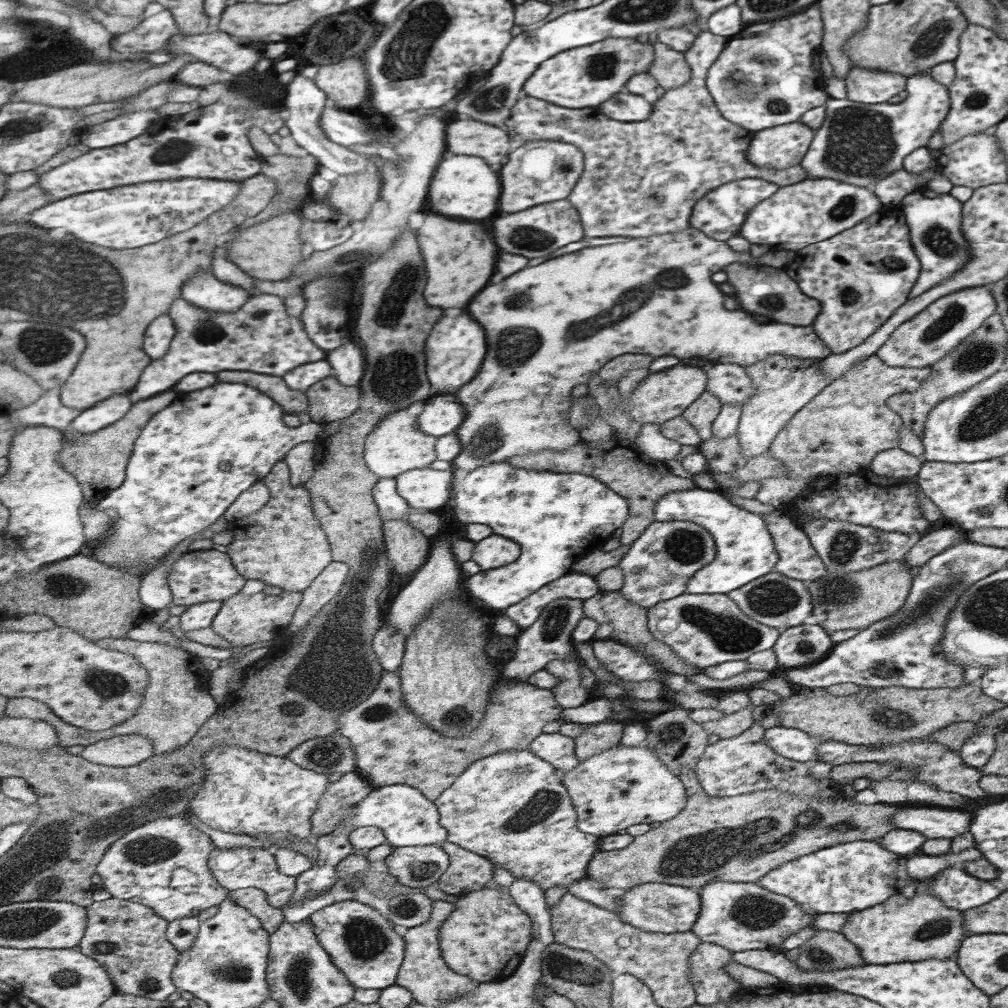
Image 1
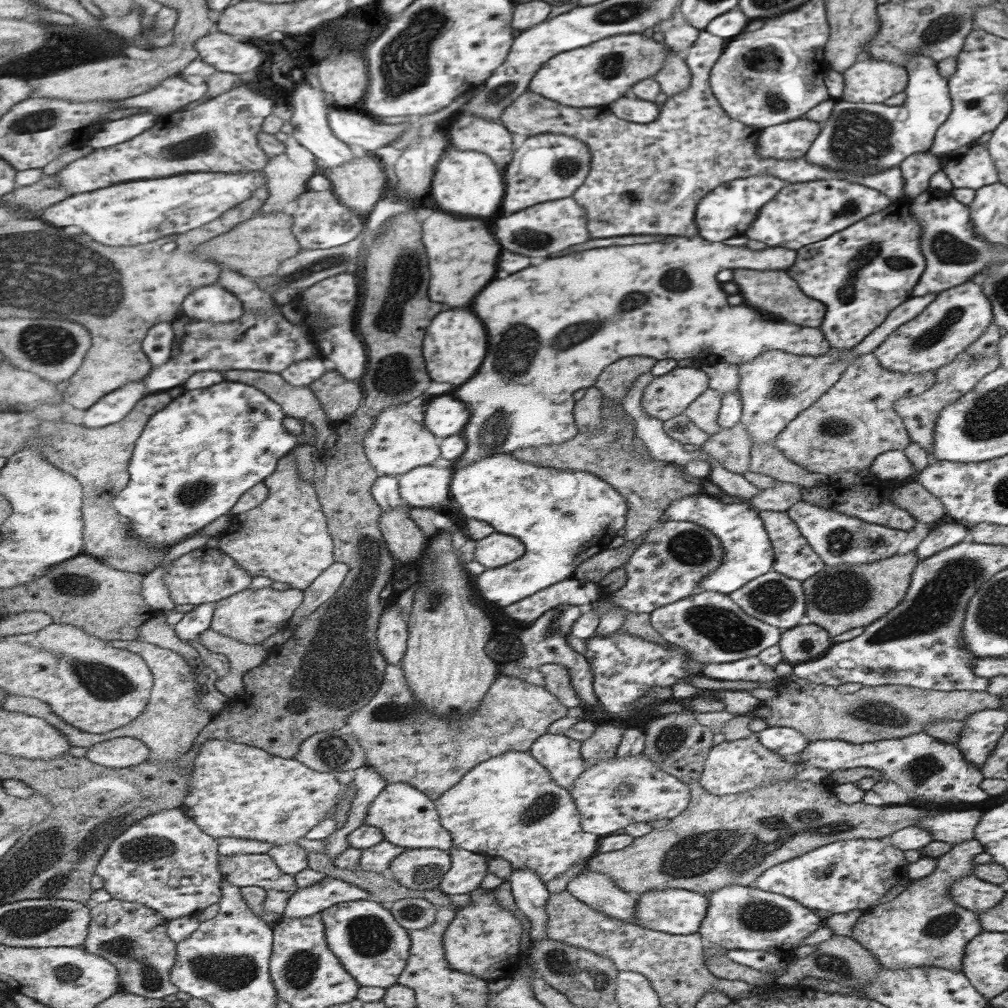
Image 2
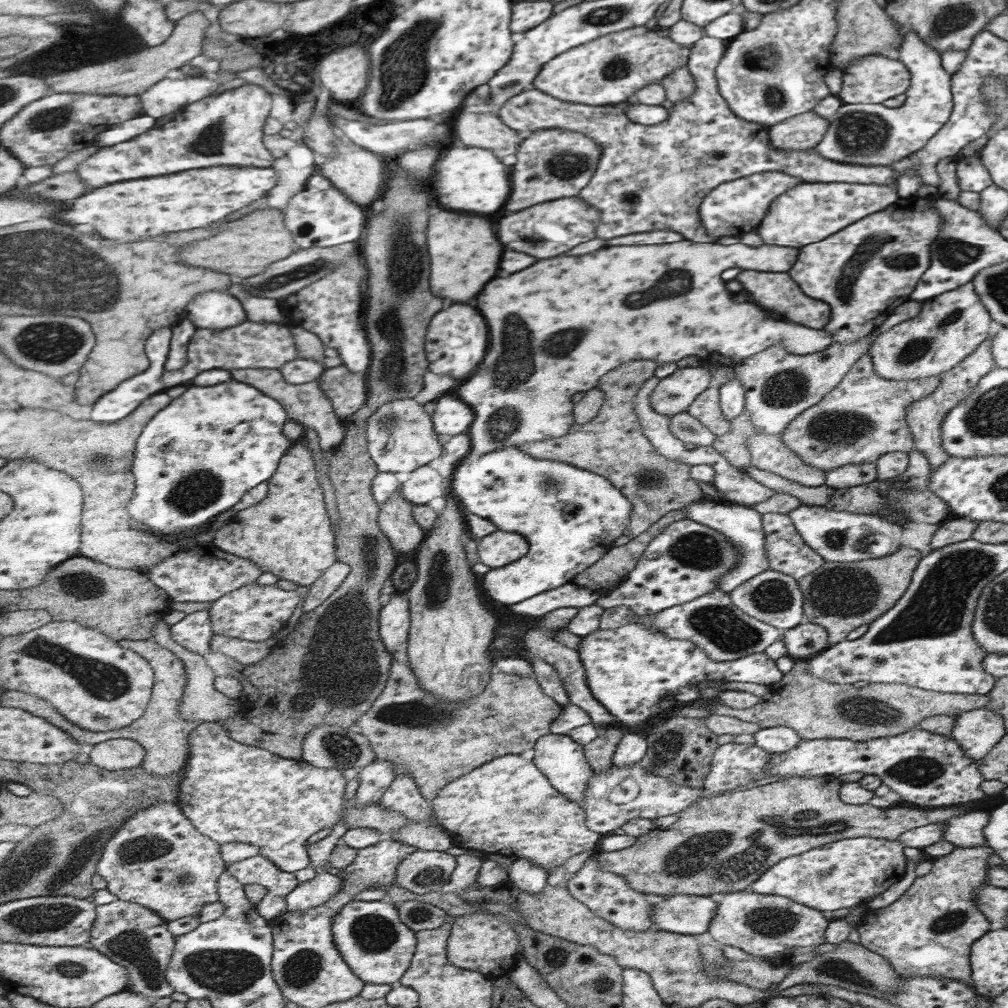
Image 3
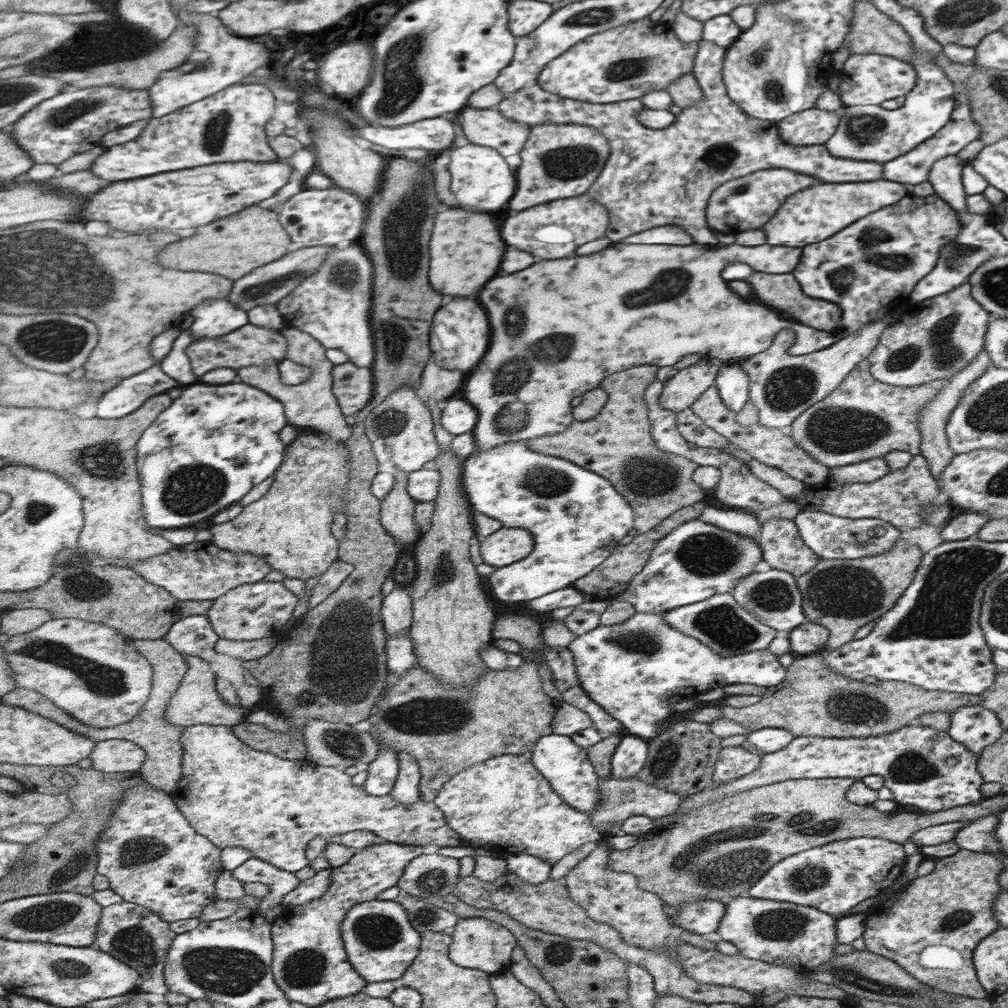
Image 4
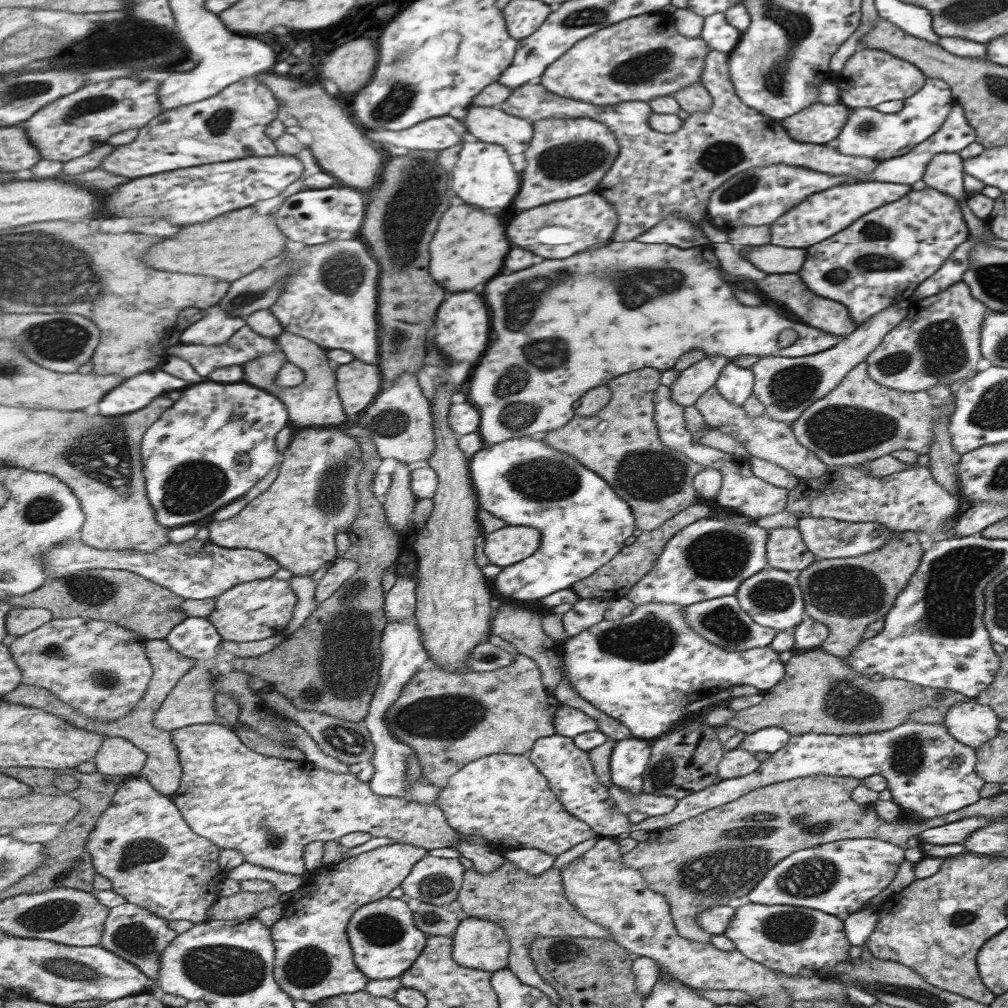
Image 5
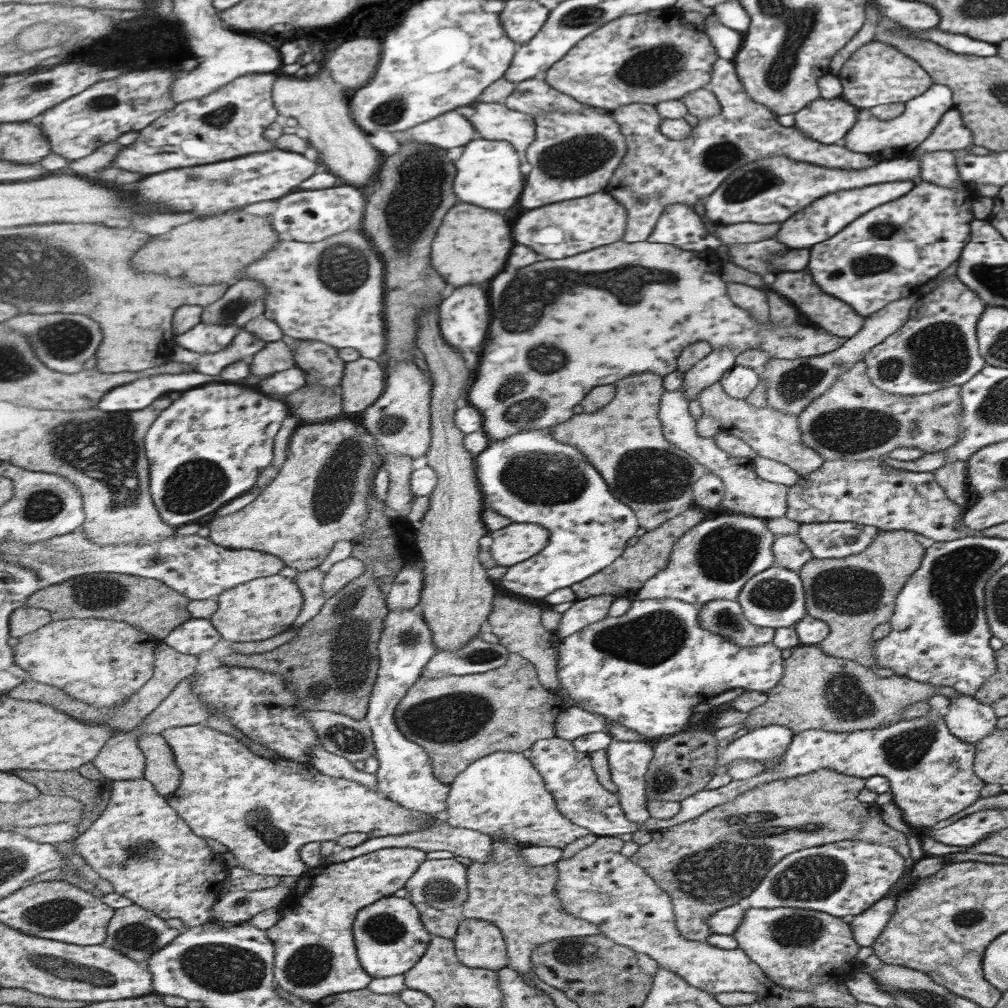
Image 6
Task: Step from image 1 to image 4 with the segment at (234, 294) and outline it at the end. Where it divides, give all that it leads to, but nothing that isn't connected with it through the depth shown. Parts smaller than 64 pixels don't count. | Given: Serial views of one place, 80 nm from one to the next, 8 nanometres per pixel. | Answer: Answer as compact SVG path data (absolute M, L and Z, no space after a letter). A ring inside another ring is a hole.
M210 298L198 304L187 316L187 325L196 340L225 336L249 323L248 312L225 298Z

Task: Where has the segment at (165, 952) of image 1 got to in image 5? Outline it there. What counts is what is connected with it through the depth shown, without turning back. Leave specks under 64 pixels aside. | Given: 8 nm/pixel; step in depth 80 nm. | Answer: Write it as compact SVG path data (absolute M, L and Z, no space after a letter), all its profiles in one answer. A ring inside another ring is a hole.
M127 901L111 909L108 920L105 921L101 947L121 955L135 966L138 966L150 978L149 992L160 988L160 958L178 933L169 928L169 924L160 915L145 907Z

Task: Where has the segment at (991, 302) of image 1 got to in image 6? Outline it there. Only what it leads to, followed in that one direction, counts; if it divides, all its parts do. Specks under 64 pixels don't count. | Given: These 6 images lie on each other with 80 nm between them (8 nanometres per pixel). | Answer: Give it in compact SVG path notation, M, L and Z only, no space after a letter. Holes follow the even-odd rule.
M956 275L943 277L912 305L908 320L863 358L873 386L887 394L925 395L947 386L962 385L984 369L978 354L975 326L985 304Z

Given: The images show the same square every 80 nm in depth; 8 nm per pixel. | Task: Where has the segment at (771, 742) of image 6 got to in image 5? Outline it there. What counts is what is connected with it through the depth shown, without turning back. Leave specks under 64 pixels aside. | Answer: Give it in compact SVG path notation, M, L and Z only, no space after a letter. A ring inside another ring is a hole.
M768 726L746 734L738 743L738 748L756 756L767 756L783 748L791 736L783 726Z

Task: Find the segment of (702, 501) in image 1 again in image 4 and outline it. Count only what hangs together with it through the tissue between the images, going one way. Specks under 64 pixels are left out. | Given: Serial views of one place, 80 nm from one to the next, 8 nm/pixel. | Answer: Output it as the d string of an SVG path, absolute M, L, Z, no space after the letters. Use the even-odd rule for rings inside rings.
M704 505L704 509L695 518L701 522L713 523L723 530L736 532L738 535L757 540L760 536L760 522L756 515L735 509L733 507L723 510L716 507Z

